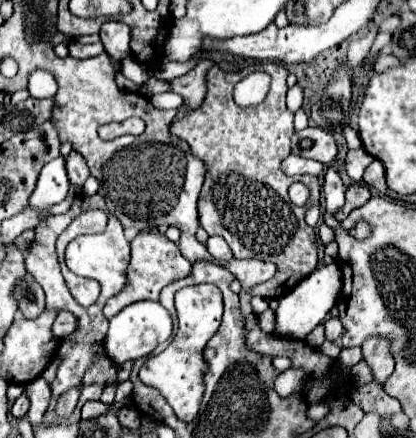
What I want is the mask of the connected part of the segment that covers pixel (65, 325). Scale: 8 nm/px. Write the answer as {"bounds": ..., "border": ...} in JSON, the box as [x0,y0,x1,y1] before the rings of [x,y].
{"bounds":[53,311,75,339],"border":[[[61,311],[53,323],[53,333],[63,339],[63,337],[69,337],[73,331],[75,331],[75,315]]]}

